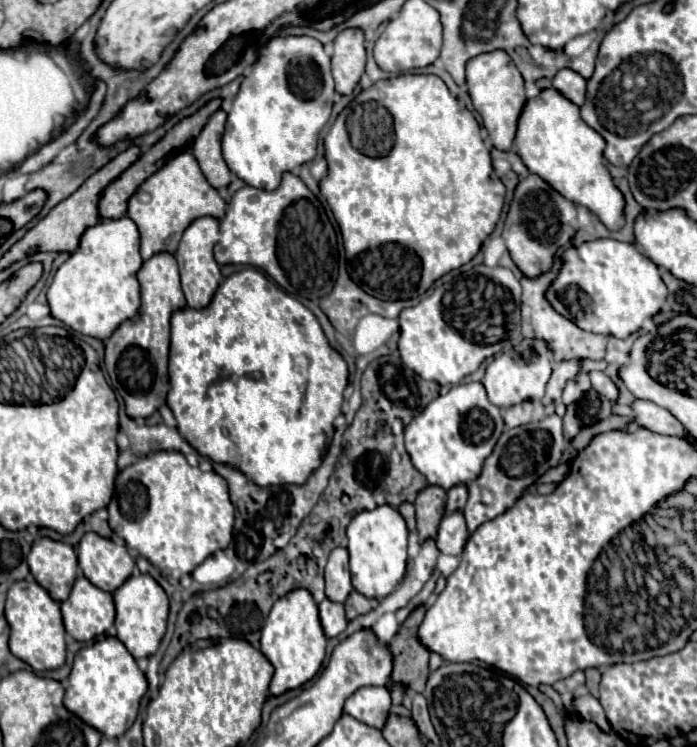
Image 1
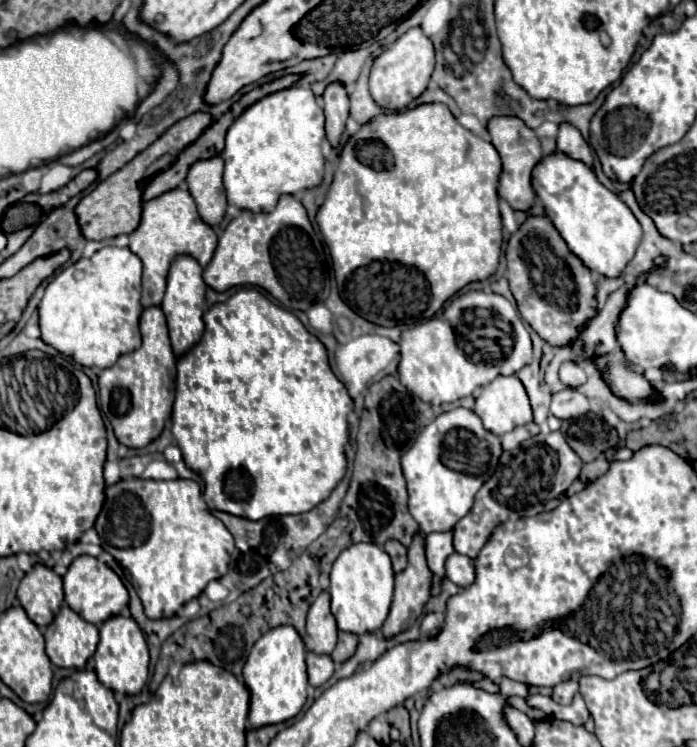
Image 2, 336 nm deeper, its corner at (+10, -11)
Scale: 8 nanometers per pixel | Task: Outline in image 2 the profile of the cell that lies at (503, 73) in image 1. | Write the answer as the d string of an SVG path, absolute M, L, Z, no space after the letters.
M494 116L488 120L488 134L502 158L502 174L498 180L498 194L508 200L514 210L528 210L534 204L534 190L530 186L530 172L542 158L538 136L516 116Z

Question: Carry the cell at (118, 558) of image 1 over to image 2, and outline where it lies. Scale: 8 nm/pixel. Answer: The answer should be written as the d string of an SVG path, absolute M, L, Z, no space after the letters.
M78 556L70 564L70 568L64 576L64 596L66 596L64 598L66 604L74 612L78 612L84 620L88 620L90 624L96 624L96 626L100 626L110 616L120 614L128 604L128 590L122 584L122 580L118 578L118 574L94 556Z

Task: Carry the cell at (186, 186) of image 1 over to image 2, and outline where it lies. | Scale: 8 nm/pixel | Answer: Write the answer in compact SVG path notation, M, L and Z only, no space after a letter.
M174 188L172 192L164 192L156 200L148 200L142 206L142 220L140 226L128 236L128 248L142 260L144 274L142 274L142 306L160 306L166 286L166 274L170 262L176 254L190 254L202 266L206 266L216 250L216 232L200 218L196 210L196 202L188 190Z

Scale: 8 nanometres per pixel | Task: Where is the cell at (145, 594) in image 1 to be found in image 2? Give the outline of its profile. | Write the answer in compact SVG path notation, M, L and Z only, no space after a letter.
M116 614L100 626L100 642L94 654L94 662L96 662L94 670L98 674L98 680L110 690L124 692L124 694L138 694L144 688L148 680L150 654L148 654L148 644L142 634L142 628L132 616Z

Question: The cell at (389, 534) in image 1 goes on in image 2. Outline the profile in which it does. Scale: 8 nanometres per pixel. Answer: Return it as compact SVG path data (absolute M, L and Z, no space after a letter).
M360 542L342 550L330 574L332 614L336 618L338 628L354 634L378 632L390 610L392 588L394 588L392 560L382 546Z

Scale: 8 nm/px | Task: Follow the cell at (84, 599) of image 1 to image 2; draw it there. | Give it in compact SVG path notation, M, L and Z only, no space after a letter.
M62 604L54 622L44 630L46 654L62 668L82 670L98 646L98 628Z

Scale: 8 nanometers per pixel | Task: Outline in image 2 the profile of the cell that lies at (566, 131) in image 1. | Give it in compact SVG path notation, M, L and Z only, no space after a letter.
M556 150L534 166L532 188L568 248L590 270L602 276L618 276L624 270L640 244L642 228L630 208L612 190L600 184L592 168L580 164L580 160L568 160L564 152Z

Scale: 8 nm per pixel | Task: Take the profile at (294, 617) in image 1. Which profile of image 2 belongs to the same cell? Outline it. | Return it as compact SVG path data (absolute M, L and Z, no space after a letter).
M290 624L268 630L248 654L244 664L244 684L250 690L250 724L262 728L268 724L280 724L294 718L306 704L308 674L306 674L306 646Z

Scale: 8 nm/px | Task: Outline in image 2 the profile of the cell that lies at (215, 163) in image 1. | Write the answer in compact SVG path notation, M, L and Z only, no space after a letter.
M212 156L212 160L198 160L188 170L186 182L190 186L190 194L198 204L198 212L202 220L210 226L222 222L226 212L226 192L222 186L224 162L220 156Z

